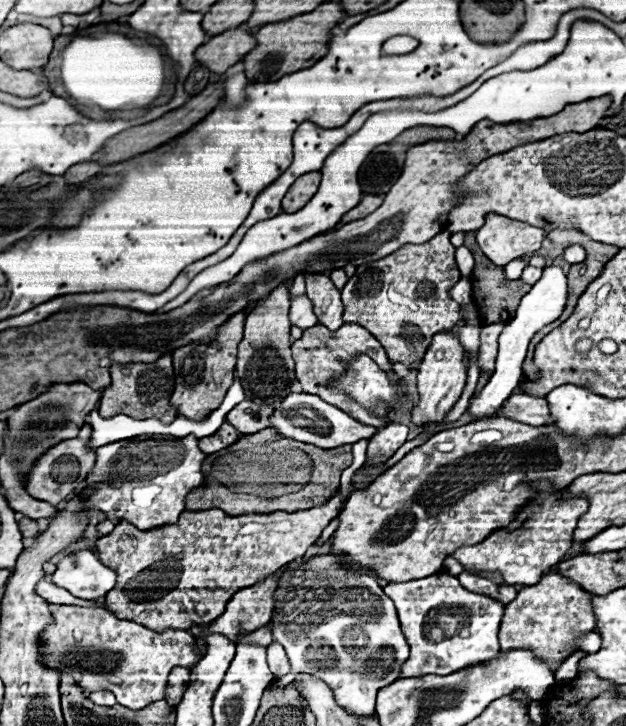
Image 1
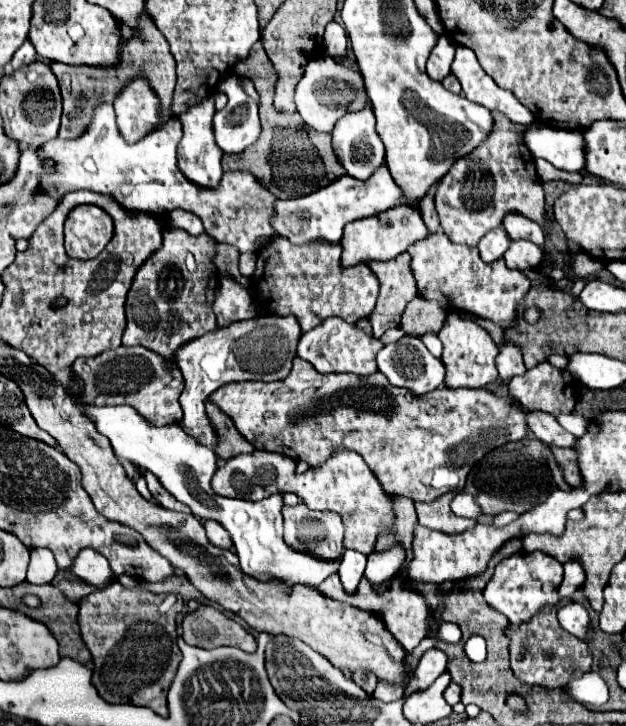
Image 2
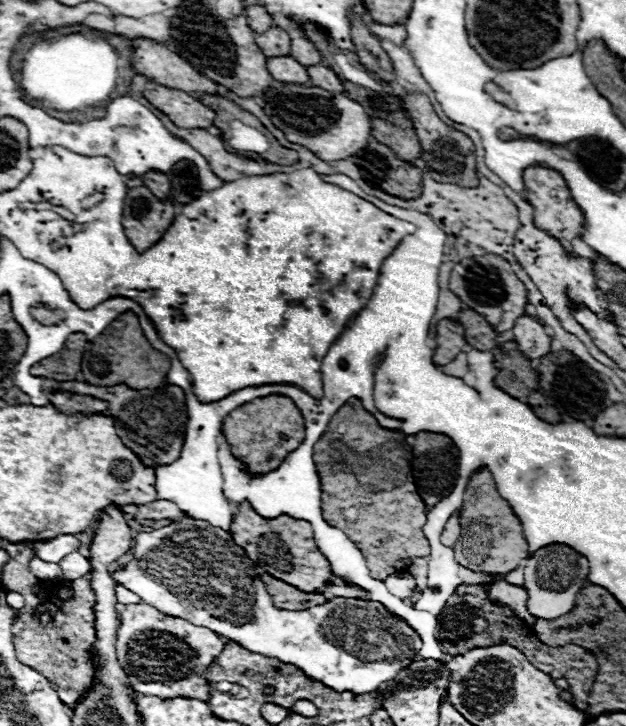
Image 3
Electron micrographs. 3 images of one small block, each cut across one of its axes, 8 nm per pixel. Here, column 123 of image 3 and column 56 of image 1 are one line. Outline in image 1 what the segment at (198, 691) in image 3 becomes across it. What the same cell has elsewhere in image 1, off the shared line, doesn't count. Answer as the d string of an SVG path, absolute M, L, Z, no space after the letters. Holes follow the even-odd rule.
M50 606L54 614L54 626L48 626L42 632L42 662L46 666L56 666L56 670L70 670L74 680L82 686L86 694L96 690L110 690L116 694L118 704L130 710L142 710L152 702L166 698L168 674L172 668L182 666L192 670L200 660L202 652L194 642L194 636L188 630L150 630L132 620L120 620L104 608L82 608L82 606Z

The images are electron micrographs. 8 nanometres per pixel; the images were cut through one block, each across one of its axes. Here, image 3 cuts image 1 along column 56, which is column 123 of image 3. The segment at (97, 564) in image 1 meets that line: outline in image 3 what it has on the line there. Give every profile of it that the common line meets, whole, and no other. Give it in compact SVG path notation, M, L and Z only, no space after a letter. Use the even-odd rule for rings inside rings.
M184 516L180 522L164 526L160 530L160 542L170 542L170 566L166 566L166 560L156 558L154 554L154 562L146 558L130 560L122 570L112 572L112 578L138 594L142 602L156 606L156 610L184 618L196 626L208 626L210 630L216 630L216 634L238 642L250 652L278 658L284 664L294 664L304 674L308 674L308 678L318 680L336 692L376 692L382 682L396 678L400 670L408 668L422 648L422 638L402 618L396 618L386 606L380 606L380 602L360 598L334 598L308 610L276 610L272 606L272 598L260 582L258 566L238 544L234 544L230 532L210 526L204 520Z

